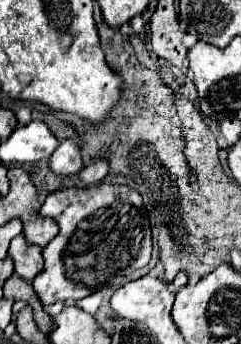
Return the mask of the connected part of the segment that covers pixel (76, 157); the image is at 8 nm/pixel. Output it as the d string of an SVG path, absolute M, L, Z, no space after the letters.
M71 140L61 142L61 144L57 146L57 150L51 154L49 168L51 168L53 174L61 174L61 176L77 174L77 172L83 168L79 148L77 148Z

